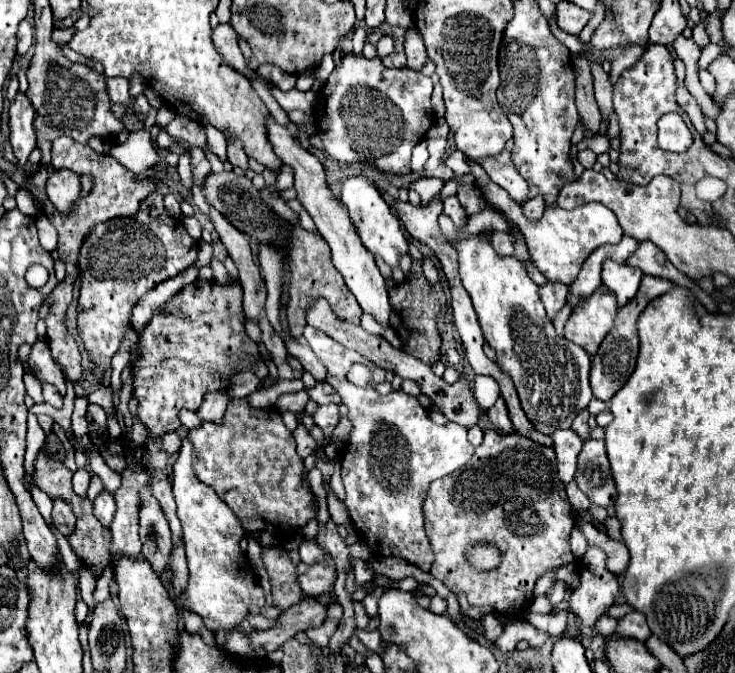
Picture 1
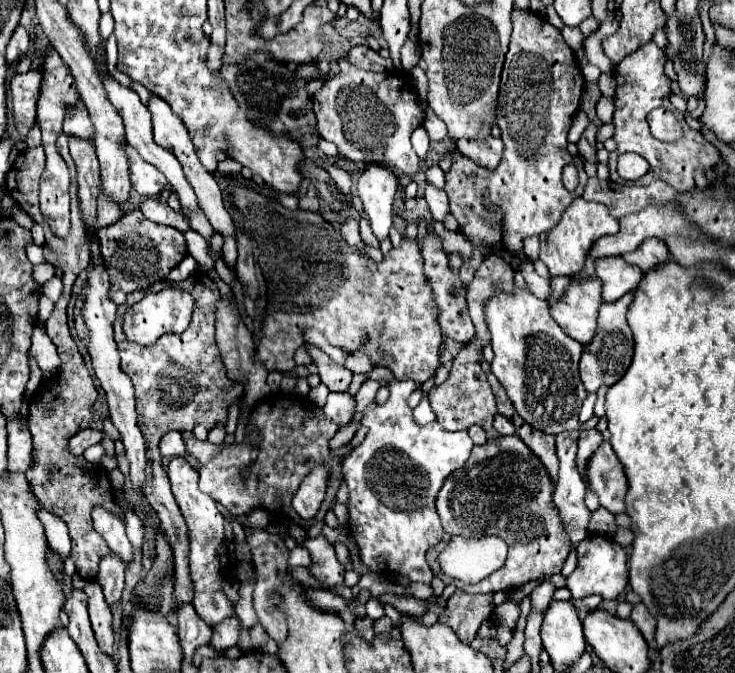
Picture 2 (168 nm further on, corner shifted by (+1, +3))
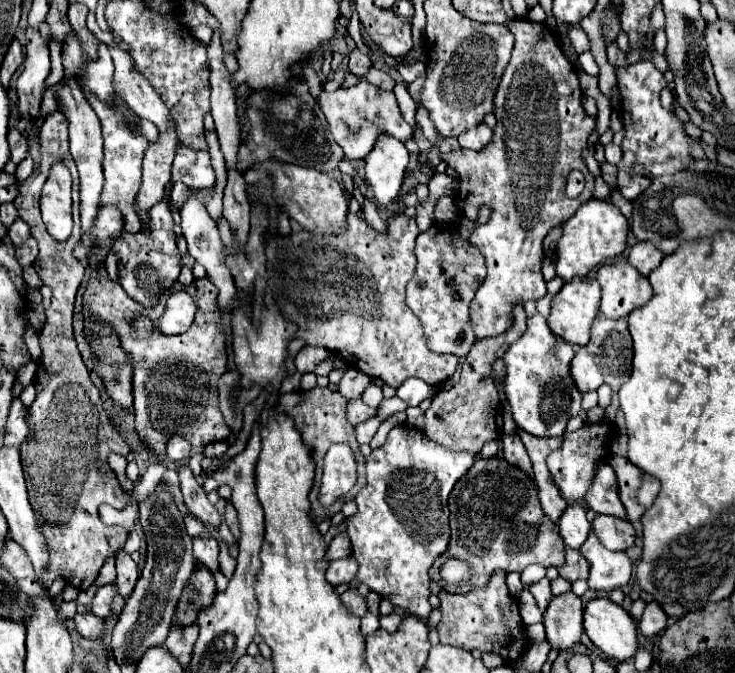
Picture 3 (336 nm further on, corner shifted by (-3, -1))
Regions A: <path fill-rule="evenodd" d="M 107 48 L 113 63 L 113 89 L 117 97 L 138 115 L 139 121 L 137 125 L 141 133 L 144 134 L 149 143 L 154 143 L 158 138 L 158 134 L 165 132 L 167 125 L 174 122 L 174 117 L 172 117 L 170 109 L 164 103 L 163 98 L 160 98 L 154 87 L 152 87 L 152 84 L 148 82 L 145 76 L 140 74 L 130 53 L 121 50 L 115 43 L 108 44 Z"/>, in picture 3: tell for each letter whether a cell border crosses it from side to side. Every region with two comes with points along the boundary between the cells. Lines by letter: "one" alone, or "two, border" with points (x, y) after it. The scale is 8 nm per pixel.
A: two, border (139, 119), (151, 121), (159, 132)

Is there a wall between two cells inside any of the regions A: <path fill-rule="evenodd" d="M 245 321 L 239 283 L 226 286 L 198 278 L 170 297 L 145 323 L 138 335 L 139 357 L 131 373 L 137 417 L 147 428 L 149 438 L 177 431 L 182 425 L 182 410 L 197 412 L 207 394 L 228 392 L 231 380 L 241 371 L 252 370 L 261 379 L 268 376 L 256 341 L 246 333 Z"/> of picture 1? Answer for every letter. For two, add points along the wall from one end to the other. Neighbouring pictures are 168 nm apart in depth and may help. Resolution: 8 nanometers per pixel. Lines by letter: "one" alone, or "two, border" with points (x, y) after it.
A: one

